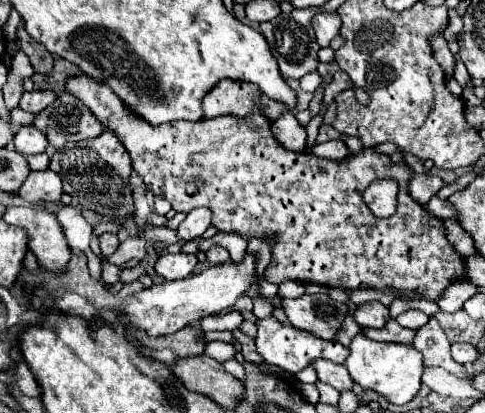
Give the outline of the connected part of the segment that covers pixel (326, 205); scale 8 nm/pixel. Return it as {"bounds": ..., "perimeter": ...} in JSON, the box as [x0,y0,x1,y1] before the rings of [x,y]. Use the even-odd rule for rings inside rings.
{"bounds":[65,75,463,301],"perimeter":[[[85,75],[67,77],[65,91],[83,101],[101,123],[117,133],[131,155],[137,175],[155,195],[165,197],[175,211],[187,209],[185,213],[189,213],[197,207],[207,207],[213,211],[213,225],[219,231],[237,231],[245,239],[273,237],[273,261],[265,271],[265,277],[273,283],[293,279],[351,291],[383,287],[403,291],[419,289],[423,291],[425,299],[433,301],[451,281],[457,281],[463,275],[463,257],[445,239],[443,223],[407,195],[411,169],[405,163],[393,165],[389,155],[363,149],[359,155],[329,161],[315,155],[293,153],[275,141],[269,119],[257,111],[247,117],[223,115],[199,121],[173,121],[153,127],[145,119],[135,117],[129,109],[125,109],[121,99],[107,85],[101,85],[99,81],[93,81],[93,77]],[[379,179],[395,179],[399,183],[397,211],[387,219],[375,217],[363,201],[363,191]]]}

